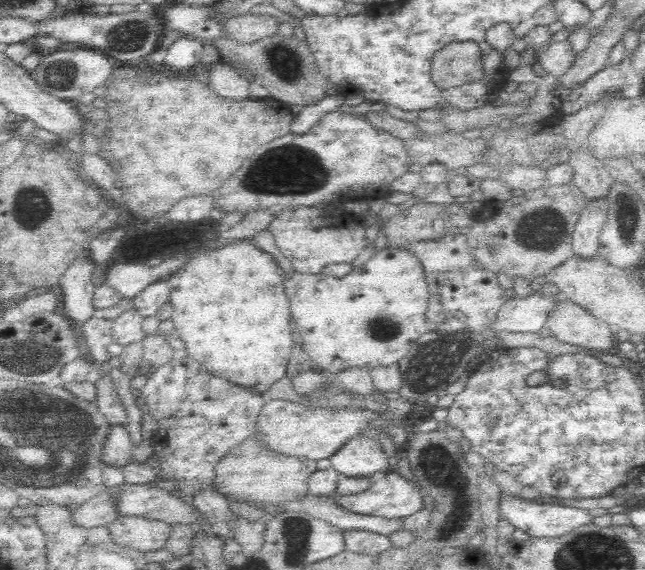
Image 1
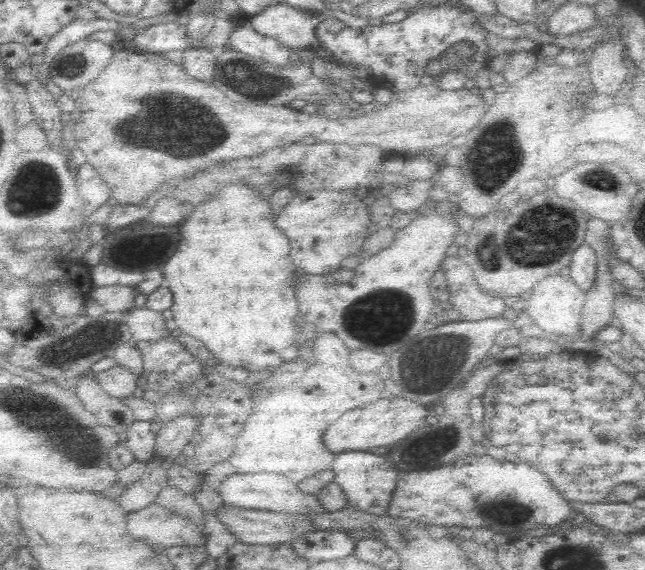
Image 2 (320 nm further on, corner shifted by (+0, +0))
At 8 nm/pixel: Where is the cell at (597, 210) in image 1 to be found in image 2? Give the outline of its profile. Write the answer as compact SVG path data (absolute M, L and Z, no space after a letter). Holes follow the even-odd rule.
M580 246L580 250L573 252L567 272L576 282L576 286L587 293L594 284L597 273L597 254L590 246Z

